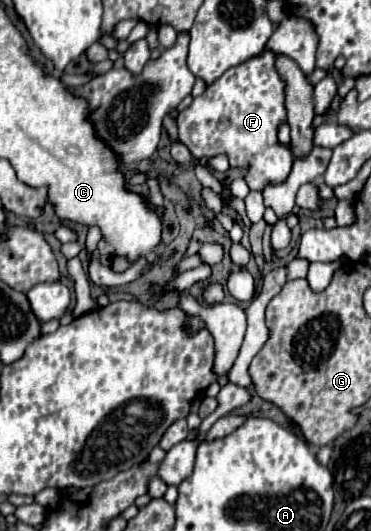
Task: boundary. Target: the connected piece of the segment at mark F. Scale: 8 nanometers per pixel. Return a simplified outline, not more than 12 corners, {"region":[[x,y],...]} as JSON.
{"region":[[274,55],[230,67],[178,115],[200,157],[280,183],[292,153]]}

